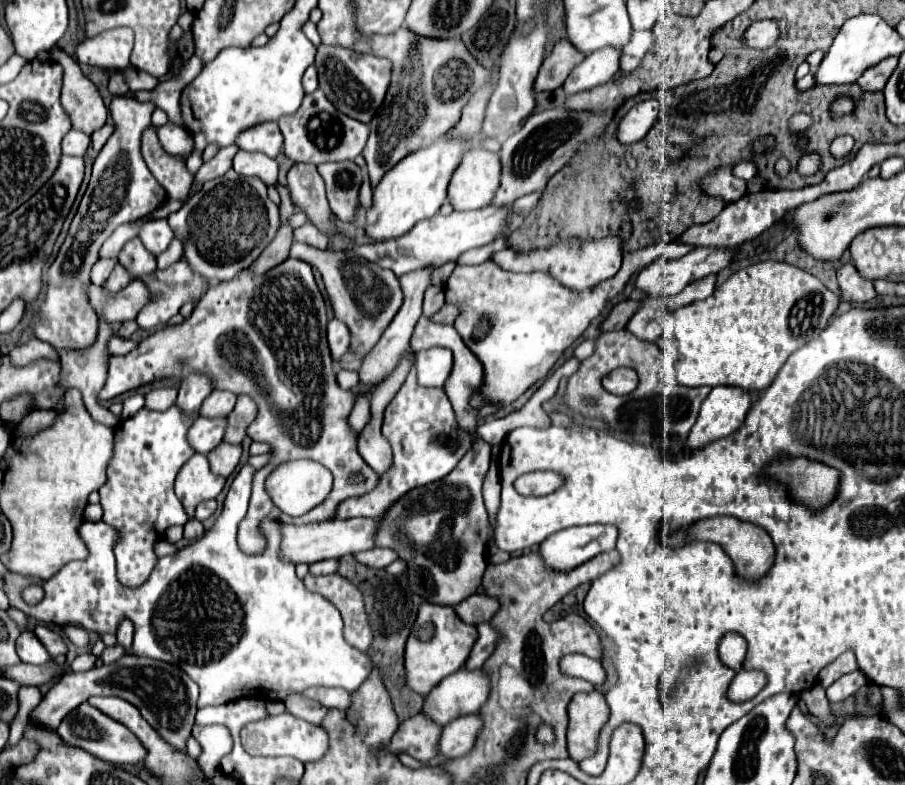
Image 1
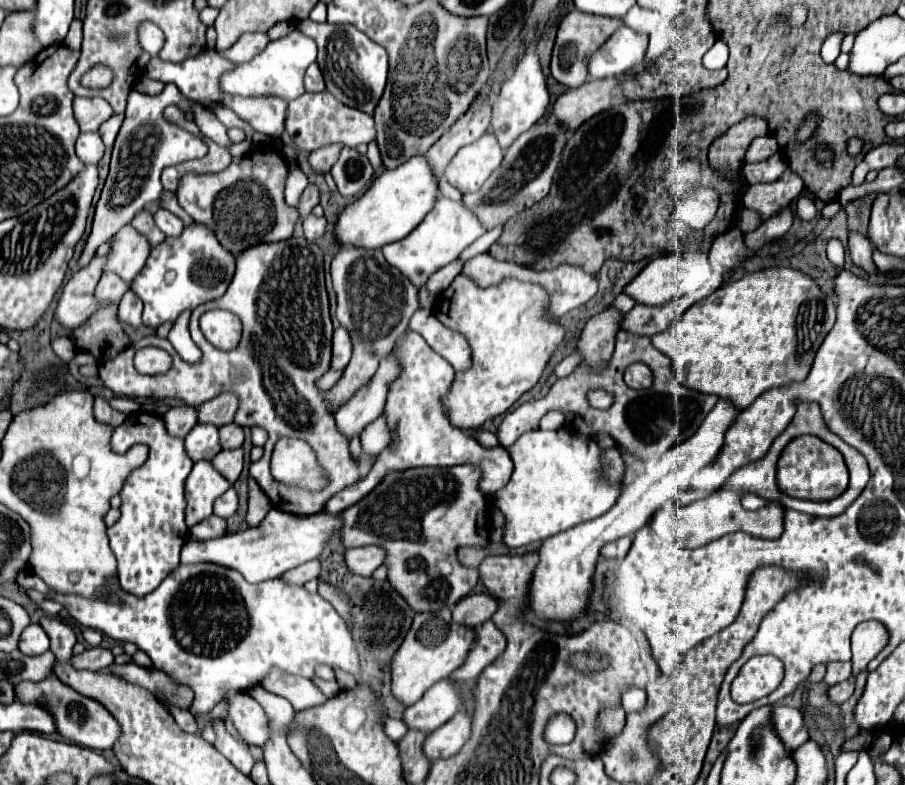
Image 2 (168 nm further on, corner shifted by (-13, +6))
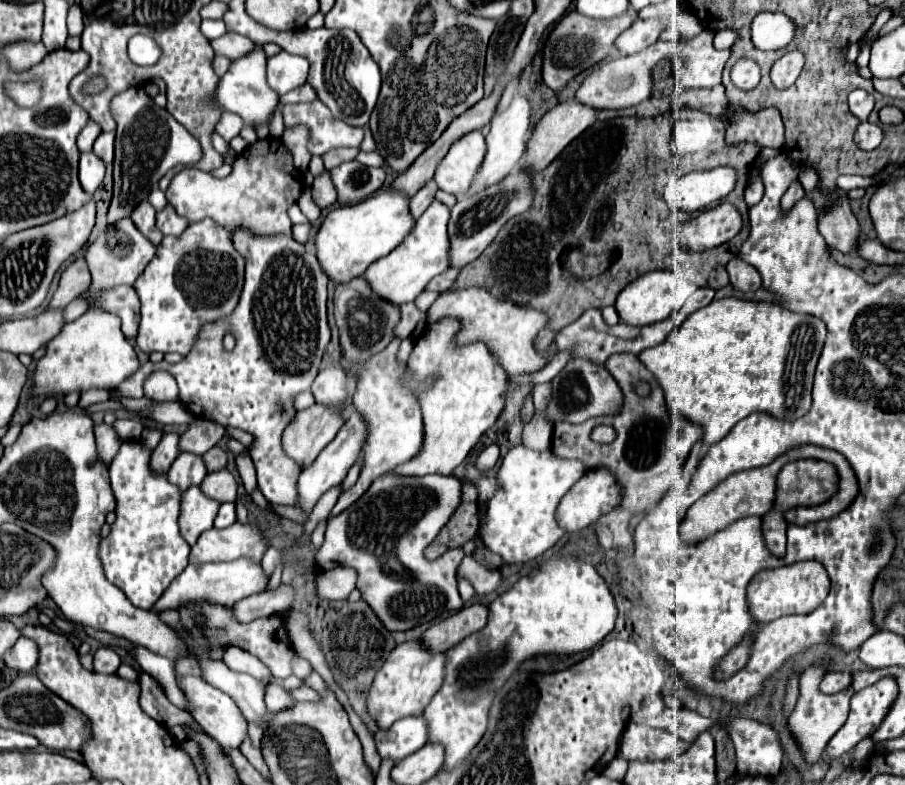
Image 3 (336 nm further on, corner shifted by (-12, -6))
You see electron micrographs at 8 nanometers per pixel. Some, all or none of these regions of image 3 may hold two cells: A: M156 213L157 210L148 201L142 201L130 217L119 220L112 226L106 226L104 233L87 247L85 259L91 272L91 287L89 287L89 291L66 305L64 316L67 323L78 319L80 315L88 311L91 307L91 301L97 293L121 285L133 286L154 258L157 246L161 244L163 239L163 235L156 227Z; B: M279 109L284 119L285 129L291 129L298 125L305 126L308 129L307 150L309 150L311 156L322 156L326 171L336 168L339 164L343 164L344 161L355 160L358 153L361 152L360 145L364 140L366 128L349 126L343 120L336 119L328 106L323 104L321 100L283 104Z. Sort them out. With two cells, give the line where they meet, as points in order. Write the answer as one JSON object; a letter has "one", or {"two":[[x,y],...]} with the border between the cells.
{"A":{"two":[[128,217],[133,225],[156,246]]},"B":{"two":[[359,149],[348,146],[333,147],[322,156]]}}

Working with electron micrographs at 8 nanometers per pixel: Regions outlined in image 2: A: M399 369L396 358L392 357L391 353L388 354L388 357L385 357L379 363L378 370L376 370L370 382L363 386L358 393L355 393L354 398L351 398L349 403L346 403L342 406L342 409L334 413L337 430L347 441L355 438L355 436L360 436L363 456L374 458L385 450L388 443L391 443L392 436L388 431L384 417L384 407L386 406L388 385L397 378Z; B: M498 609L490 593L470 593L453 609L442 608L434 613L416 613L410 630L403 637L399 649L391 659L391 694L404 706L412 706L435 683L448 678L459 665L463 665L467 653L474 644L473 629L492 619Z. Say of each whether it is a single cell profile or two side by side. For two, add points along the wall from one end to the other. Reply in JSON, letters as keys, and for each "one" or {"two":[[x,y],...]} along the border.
{"A":{"two":[[383,415],[371,422],[360,435]]},"B":{"two":[[451,609],[451,618],[456,623],[472,629]]}}

